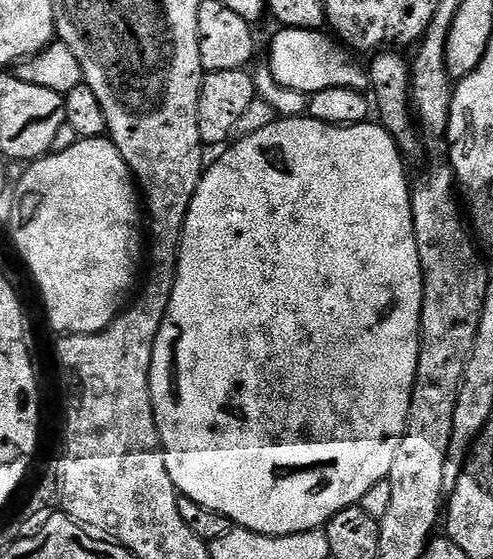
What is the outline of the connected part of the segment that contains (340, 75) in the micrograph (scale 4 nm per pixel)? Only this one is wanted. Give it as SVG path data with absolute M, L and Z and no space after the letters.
M282 28L270 44L268 67L281 88L297 92L313 94L336 87L362 90L367 87L368 72L363 65L362 68L358 65L357 59L359 57L353 51L347 50L325 31Z

